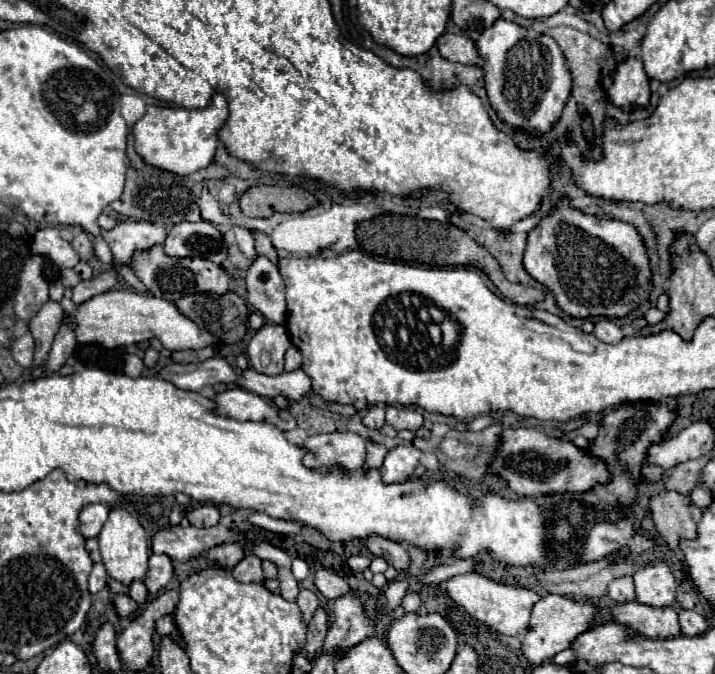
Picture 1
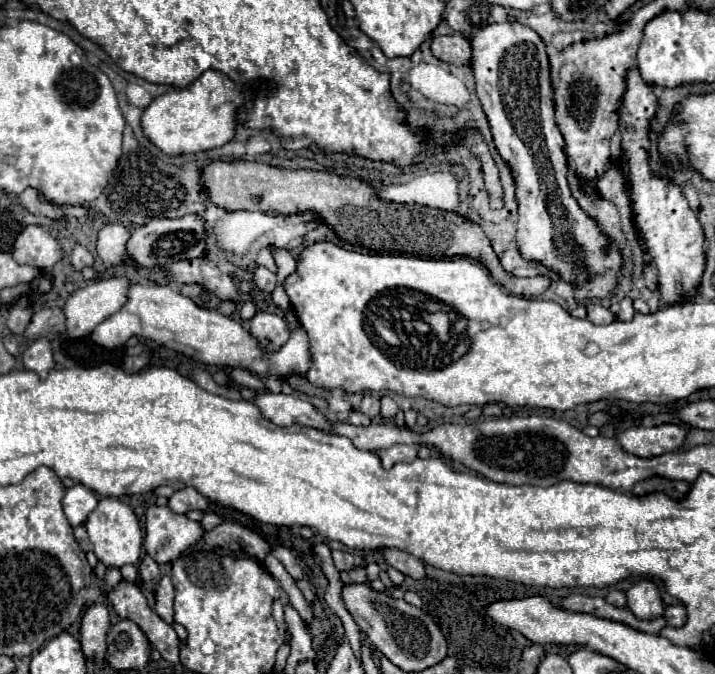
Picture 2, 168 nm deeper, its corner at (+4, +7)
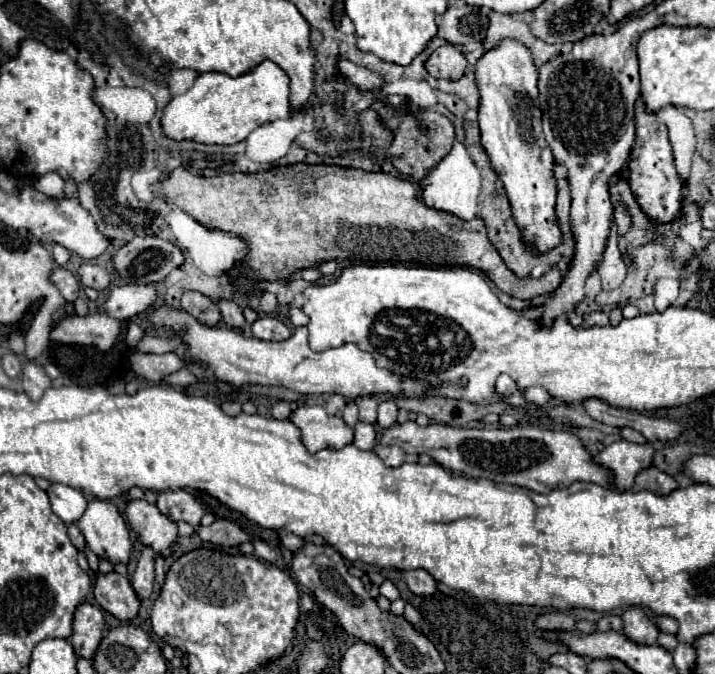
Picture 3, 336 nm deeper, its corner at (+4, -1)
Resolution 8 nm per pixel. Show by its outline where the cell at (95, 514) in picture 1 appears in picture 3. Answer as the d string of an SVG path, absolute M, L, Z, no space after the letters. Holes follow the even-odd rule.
M50 484L46 494L50 498L52 512L56 516L60 516L66 524L78 522L78 516L82 516L82 512L86 510L86 504L88 504L80 490L66 486L66 484Z

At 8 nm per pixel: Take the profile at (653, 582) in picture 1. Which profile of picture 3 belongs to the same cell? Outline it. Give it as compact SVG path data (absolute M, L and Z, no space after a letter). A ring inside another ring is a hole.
M628 608L622 614L624 634L636 644L654 644L658 638L658 628L648 620L642 608Z

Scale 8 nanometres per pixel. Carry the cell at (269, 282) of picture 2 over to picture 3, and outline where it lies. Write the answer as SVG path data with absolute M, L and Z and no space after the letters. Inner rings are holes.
M264 292L264 296L260 298L260 306L258 306L258 310L264 312L264 314L270 314L270 312L276 310L276 306L278 306L276 296L274 296L272 292Z

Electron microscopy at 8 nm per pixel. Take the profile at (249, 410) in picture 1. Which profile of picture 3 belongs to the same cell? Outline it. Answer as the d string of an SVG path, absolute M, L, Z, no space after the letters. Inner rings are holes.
M300 406L290 420L302 430L302 440L310 452L338 450L354 442L354 428L338 414L330 416L322 406Z

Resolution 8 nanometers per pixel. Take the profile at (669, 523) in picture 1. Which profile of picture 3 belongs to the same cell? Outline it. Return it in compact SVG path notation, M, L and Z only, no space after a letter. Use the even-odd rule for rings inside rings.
M650 466L650 468L644 468L642 472L638 472L638 476L634 480L634 486L632 486L634 492L650 490L658 496L666 496L676 488L678 488L678 482L670 474L658 470L656 466Z

